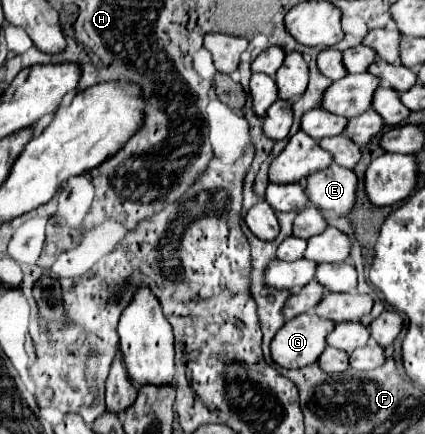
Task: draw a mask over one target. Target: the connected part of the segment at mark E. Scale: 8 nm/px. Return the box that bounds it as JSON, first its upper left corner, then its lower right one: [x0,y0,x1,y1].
[307,163,357,215]

